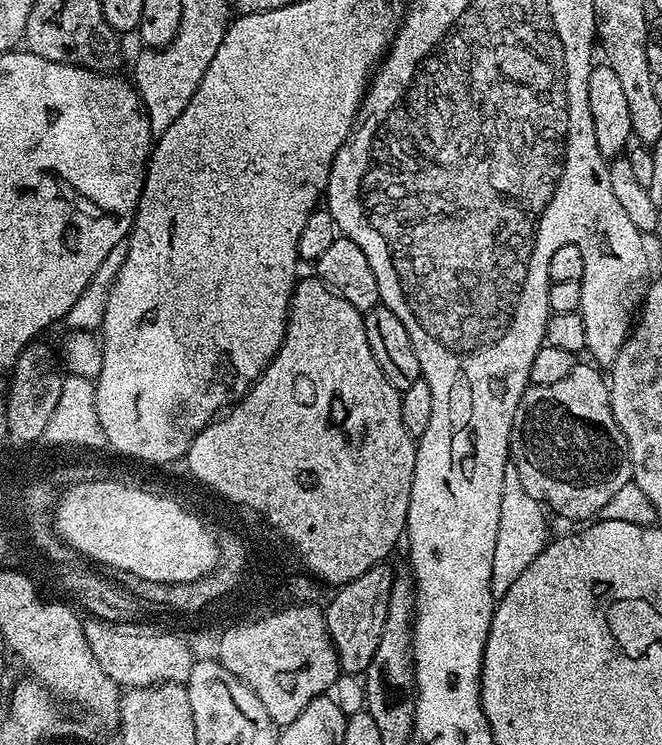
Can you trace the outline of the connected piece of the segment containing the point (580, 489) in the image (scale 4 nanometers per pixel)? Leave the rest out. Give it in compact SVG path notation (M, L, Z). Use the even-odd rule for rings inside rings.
M578 362L566 378L550 382L550 386L529 386L518 402L508 439L510 464L526 494L544 505L545 509L552 511L553 508L562 519L584 520L580 522L599 517L602 506L610 502L610 497L622 490L622 486L633 483L628 440L622 434L610 406L609 381L595 363L587 363Z

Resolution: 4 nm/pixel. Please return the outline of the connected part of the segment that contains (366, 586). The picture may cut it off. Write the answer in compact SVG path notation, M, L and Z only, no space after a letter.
M387 563L375 564L366 570L366 574L358 574L358 578L348 584L339 585L335 589L336 597L326 607L324 621L336 647L341 673L367 673L374 650L378 650L378 642L382 642L382 626L386 626L386 610L390 606L390 586L394 575L393 569L388 567Z

